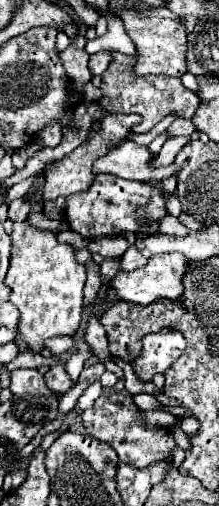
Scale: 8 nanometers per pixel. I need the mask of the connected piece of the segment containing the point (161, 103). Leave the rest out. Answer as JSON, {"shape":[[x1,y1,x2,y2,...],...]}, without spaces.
{"shape":[[110,51,112,61,108,69,102,75,102,99,98,101,100,109,106,113,136,113,142,117,138,125,132,127,134,133,148,133,156,123,160,123,168,113,176,111,177,117,192,118,200,105,200,99,186,89,178,77,166,77,166,75,132,75,132,59,128,55,122,55,118,51]]}

